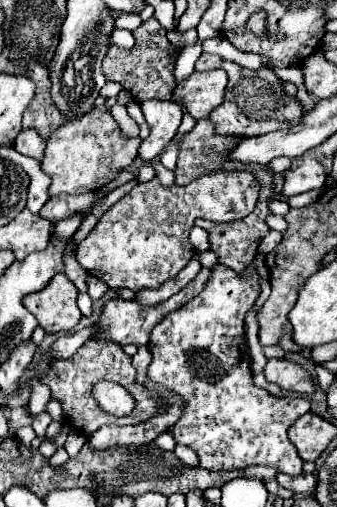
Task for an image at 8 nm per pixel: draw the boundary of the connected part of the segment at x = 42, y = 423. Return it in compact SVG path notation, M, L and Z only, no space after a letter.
M26 403L24 407L26 407L26 413L28 413L30 417L32 417L32 427L34 427L36 435L38 435L38 437L44 437L44 435L46 435L46 429L48 429L48 425L52 423L50 415L48 415L48 413L40 413L40 415L32 415L32 413L30 413L30 409L28 409L28 403Z

